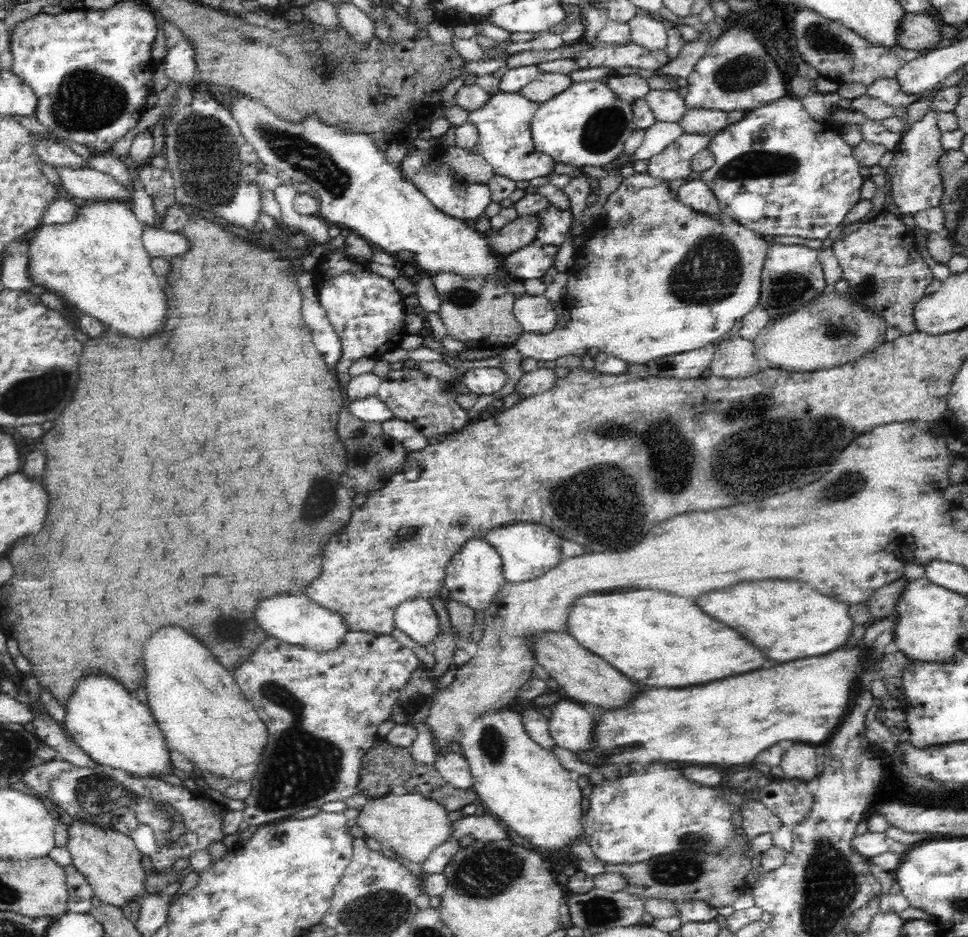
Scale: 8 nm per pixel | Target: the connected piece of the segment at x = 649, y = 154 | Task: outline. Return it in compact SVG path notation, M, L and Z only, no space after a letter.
M657 120L650 128L645 130L644 139L635 153L629 158L626 157L624 162L616 164L609 172L620 173L623 167L633 166L633 163L637 160L650 160L684 133L680 122L662 122Z

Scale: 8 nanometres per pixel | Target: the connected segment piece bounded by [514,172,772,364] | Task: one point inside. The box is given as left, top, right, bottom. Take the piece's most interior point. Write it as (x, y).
(657, 277)

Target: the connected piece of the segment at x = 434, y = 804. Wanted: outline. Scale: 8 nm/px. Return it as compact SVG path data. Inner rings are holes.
M390 792L377 797L368 796L367 800L356 816L356 826L368 837L380 842L383 851L397 858L420 862L450 834L451 821L447 816L449 812L437 801L425 796Z

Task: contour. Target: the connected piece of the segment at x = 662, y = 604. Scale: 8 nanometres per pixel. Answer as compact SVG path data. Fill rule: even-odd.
M616 588L582 593L567 612L565 631L640 688L694 686L764 664L764 656L738 632L718 624L690 600L659 590Z

